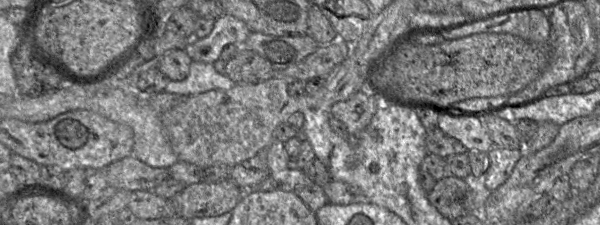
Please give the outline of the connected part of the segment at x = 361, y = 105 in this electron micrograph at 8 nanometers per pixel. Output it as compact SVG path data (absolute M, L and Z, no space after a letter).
M364 84L362 90L330 108L330 114L345 124L348 135L355 135L365 129L376 111L377 98L365 89Z

